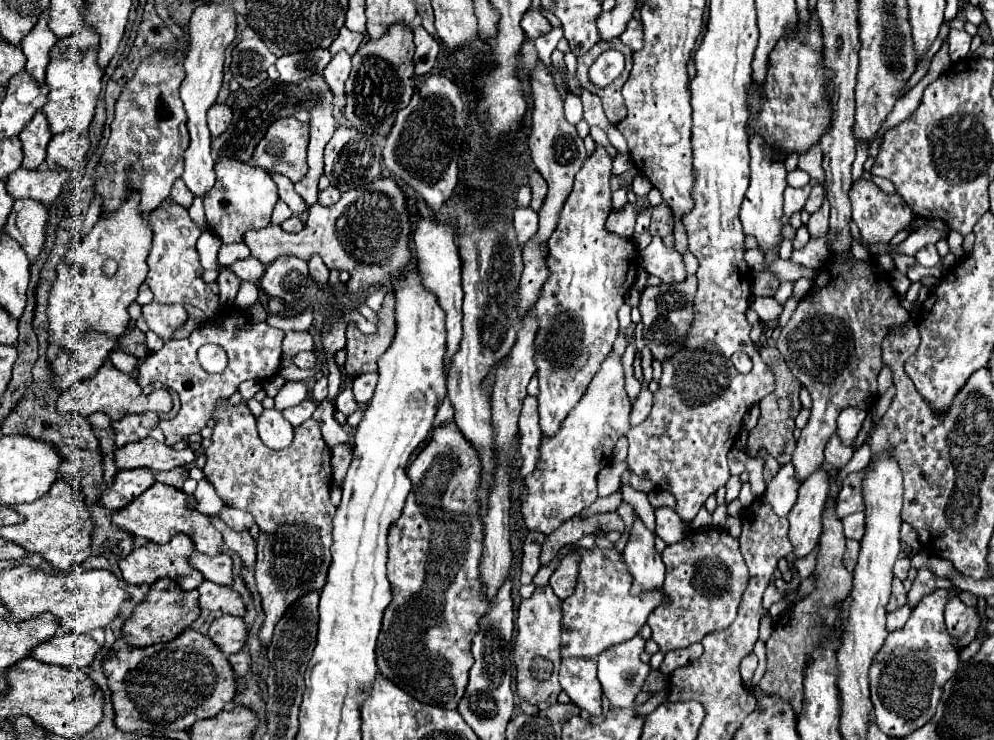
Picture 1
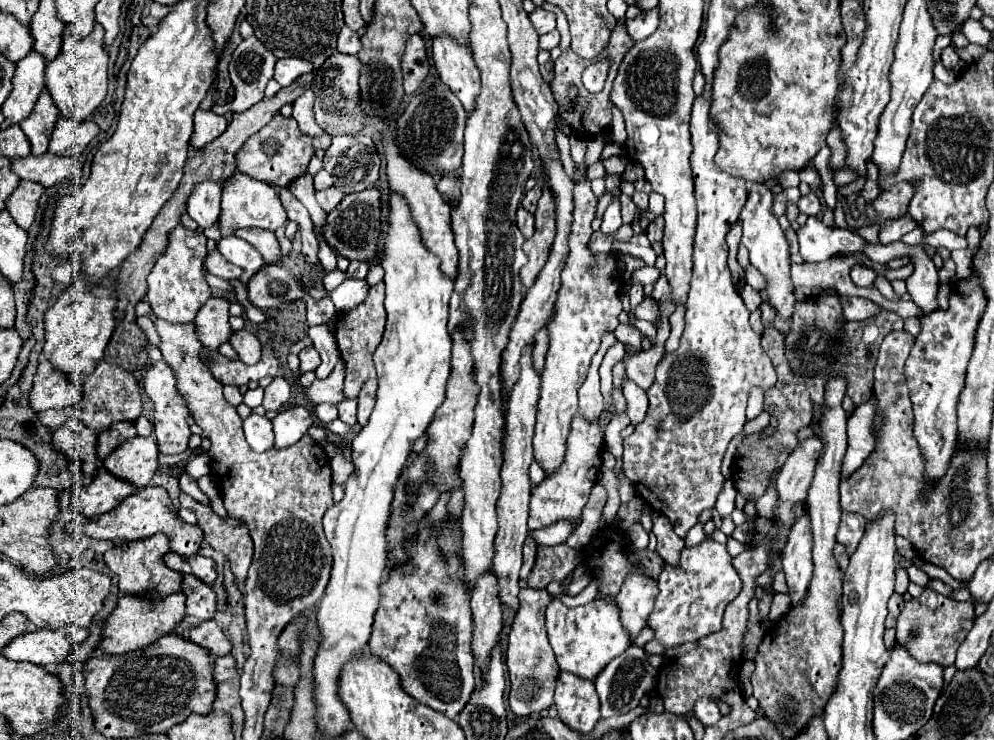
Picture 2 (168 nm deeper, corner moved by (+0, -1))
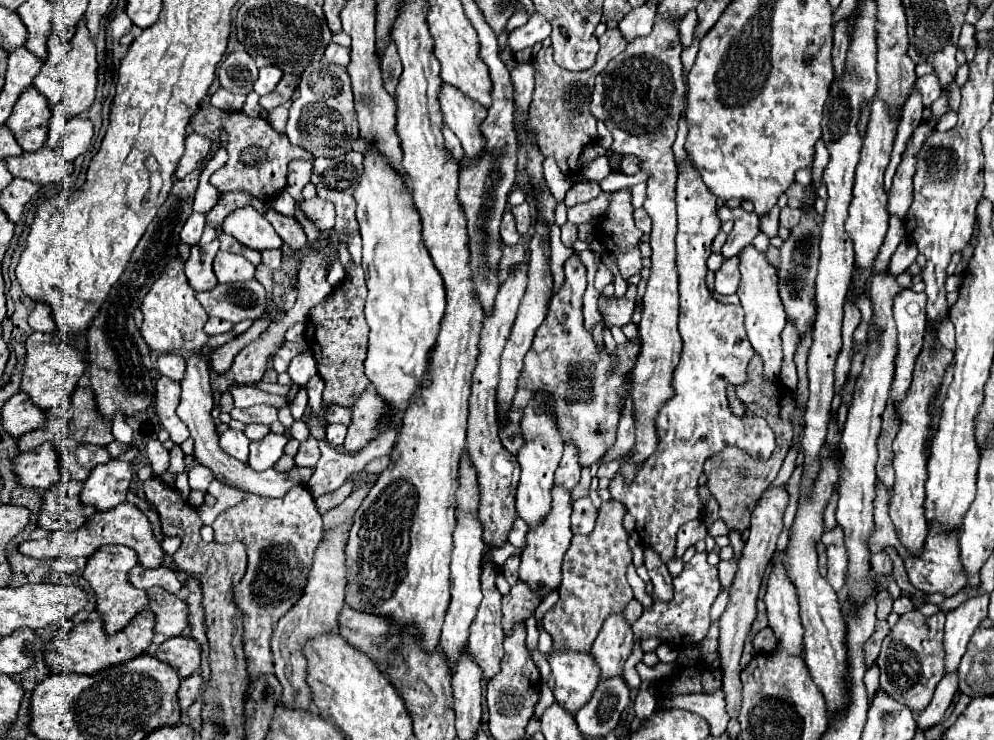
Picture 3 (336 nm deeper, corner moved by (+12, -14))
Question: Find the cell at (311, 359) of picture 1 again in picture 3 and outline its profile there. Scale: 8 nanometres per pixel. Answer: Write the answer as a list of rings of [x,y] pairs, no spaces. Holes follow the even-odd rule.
[[[311,353],[305,355],[297,355],[291,365],[289,365],[289,375],[293,379],[293,383],[297,385],[305,385],[313,375],[317,375],[317,367],[315,367],[315,359]]]

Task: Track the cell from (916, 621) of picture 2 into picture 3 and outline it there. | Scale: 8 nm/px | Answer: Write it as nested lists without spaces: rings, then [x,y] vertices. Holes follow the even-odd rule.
[[[915,609],[901,615],[897,625],[883,639],[883,647],[877,659],[881,689],[895,701],[909,707],[913,713],[921,713],[923,709],[927,709],[937,683],[943,679],[943,625],[943,613],[925,617],[921,611]]]

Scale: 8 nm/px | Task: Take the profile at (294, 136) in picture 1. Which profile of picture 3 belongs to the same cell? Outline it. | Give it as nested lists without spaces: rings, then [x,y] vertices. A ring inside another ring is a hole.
[[[205,99],[199,107],[199,111],[191,117],[191,127],[195,133],[207,137],[213,143],[221,143],[221,131],[227,131],[227,153],[229,161],[217,169],[209,183],[217,187],[219,193],[229,193],[229,191],[247,191],[249,195],[269,201],[275,193],[283,191],[287,187],[287,165],[293,159],[313,159],[305,149],[295,147],[289,143],[287,135],[277,133],[265,119],[261,117],[249,117],[243,111],[221,111]]]

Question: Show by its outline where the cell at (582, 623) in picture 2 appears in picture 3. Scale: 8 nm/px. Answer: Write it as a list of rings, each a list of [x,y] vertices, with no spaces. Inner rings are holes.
[[[557,653],[549,655],[551,677],[547,681],[555,701],[571,715],[575,715],[585,703],[589,703],[597,683],[599,667],[591,659],[591,653]]]

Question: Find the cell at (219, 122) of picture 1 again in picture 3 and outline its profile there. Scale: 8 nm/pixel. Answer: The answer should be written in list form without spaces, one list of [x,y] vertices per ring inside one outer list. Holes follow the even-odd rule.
[[[197,133],[189,135],[185,139],[185,155],[179,161],[175,177],[177,179],[187,177],[191,171],[195,171],[199,167],[199,161],[209,157],[209,153],[211,153],[211,141],[209,139],[205,139],[203,135],[197,135]]]

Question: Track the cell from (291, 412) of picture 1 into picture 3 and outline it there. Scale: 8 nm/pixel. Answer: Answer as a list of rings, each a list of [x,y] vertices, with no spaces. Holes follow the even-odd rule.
[[[269,433],[267,437],[263,437],[257,443],[251,443],[247,465],[253,467],[255,471],[265,471],[265,469],[273,467],[279,461],[279,457],[283,455],[285,443],[287,443],[287,437],[275,435],[275,433]]]

